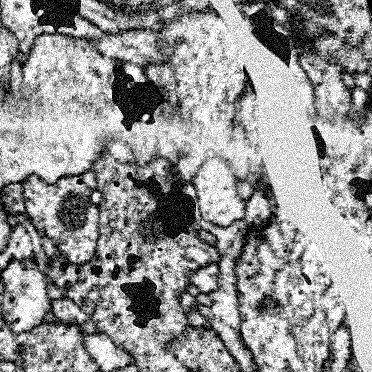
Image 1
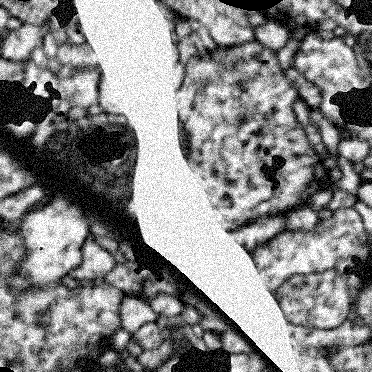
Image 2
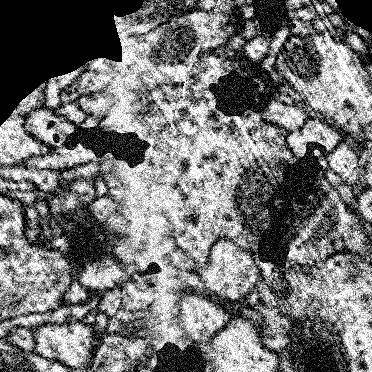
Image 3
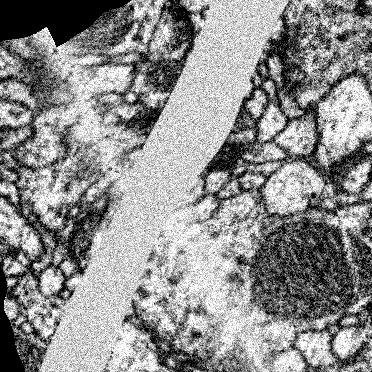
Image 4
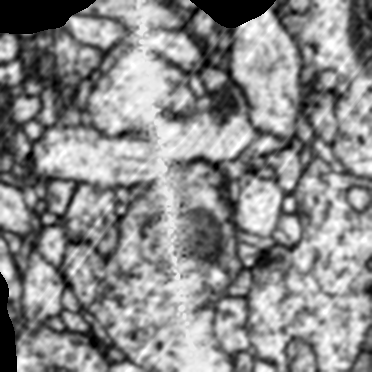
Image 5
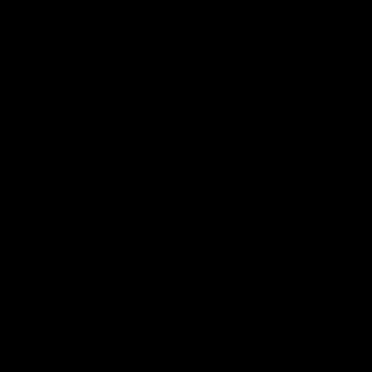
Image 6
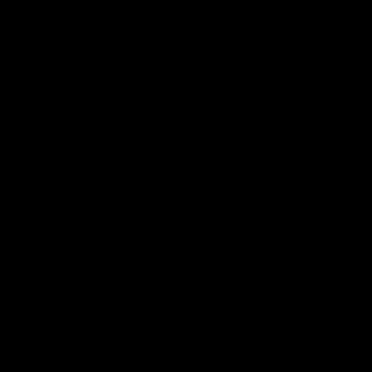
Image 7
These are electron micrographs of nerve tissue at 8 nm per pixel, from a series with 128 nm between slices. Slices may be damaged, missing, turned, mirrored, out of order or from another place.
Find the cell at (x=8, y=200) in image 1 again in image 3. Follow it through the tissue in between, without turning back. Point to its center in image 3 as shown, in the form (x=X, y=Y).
(x=344, y=161)

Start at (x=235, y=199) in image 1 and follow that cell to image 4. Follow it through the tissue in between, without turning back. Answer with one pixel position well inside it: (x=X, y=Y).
(x=294, y=187)

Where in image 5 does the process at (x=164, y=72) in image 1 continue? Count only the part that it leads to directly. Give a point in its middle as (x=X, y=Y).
(x=214, y=79)

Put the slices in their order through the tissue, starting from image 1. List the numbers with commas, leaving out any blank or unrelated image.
1, 5, 2, 4, 3

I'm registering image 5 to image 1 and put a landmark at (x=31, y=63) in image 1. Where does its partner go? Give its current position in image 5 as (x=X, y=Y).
(x=113, y=85)

